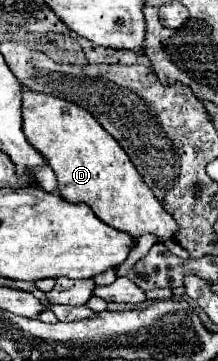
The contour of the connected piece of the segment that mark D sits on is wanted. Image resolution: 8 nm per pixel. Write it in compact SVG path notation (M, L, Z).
M25 91L23 133L55 171L57 189L65 201L89 205L103 223L131 235L135 241L141 235L151 233L157 237L157 243L165 243L179 231L179 225L155 199L131 159L127 159L127 153L97 123L97 119L79 105L59 97Z

